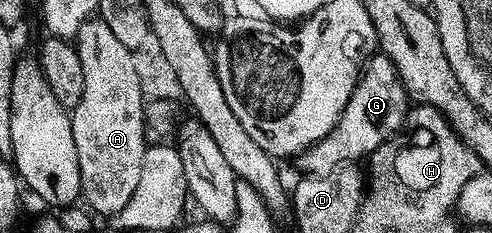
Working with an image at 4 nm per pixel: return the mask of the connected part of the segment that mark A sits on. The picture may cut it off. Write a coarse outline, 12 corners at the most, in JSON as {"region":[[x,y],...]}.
{"region":[[99,17],[74,37],[80,193],[100,215],[130,201],[144,156],[133,48]]}

